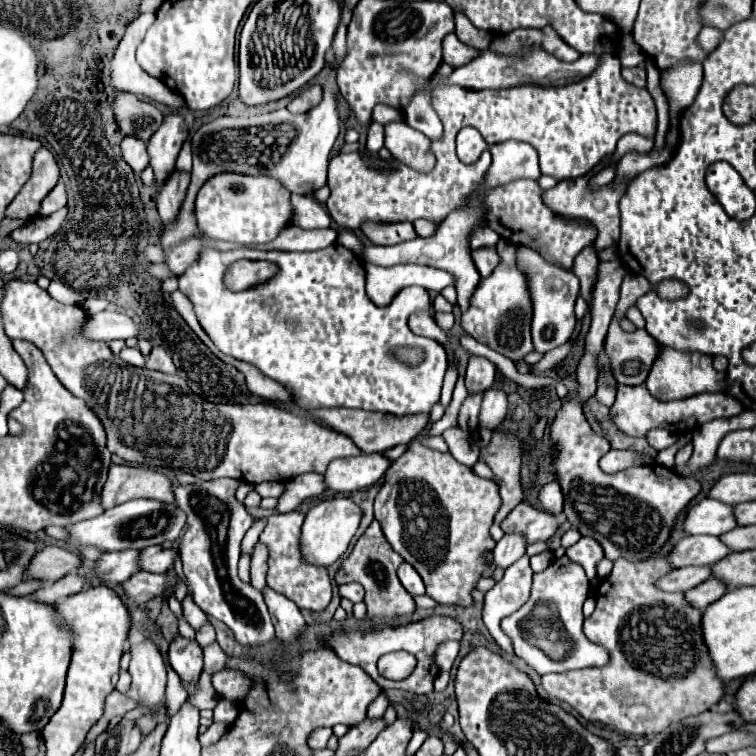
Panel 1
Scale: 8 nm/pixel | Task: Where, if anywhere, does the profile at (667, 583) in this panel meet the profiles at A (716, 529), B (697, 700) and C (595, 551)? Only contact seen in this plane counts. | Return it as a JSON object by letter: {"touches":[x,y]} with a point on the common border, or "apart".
{"A":"apart","B":{"touches":[664,589]},"C":"apart"}

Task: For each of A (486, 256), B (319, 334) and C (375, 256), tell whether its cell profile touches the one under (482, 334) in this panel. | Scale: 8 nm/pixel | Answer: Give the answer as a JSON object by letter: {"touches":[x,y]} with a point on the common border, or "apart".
{"A":{"touches":[496,267]},"B":"apart","C":{"touches":[471,296]}}

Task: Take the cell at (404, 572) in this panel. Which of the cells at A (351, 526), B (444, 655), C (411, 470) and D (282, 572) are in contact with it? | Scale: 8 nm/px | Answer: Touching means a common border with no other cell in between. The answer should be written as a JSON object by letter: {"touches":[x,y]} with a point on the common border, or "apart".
{"A":"apart","B":"apart","C":{"touches":[417,573]},"D":"apart"}

